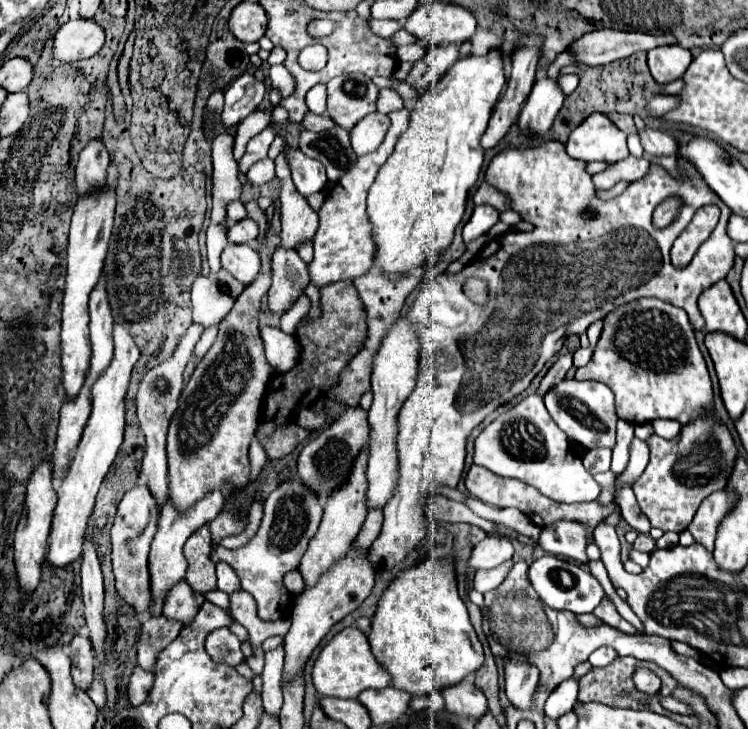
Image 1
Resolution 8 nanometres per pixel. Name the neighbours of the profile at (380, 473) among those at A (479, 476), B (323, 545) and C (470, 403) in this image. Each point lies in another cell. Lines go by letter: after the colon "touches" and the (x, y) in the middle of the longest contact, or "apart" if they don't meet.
A: apart
B: touches (366, 479)
C: touches (401, 407)

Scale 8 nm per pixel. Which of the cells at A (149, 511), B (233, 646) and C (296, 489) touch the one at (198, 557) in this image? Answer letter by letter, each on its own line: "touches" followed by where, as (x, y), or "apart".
A: apart
B: apart
C: touches (210, 558)

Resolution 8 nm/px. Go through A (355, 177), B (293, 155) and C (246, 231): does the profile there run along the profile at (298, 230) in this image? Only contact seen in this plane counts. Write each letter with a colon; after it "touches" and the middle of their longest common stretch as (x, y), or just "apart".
A: touches (318, 224)
B: touches (291, 174)
C: apart

